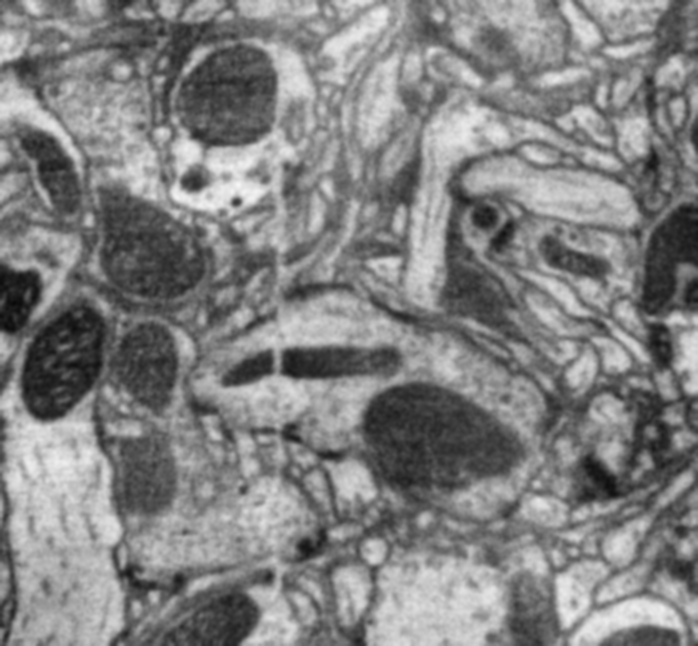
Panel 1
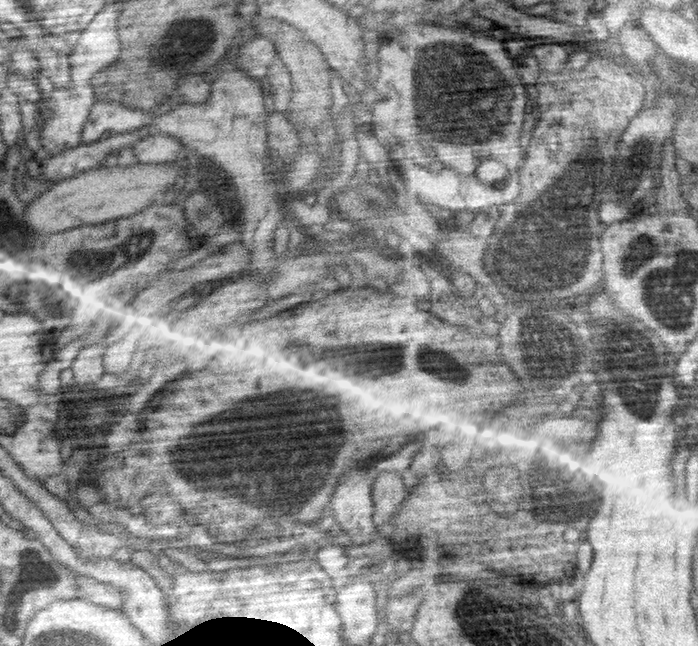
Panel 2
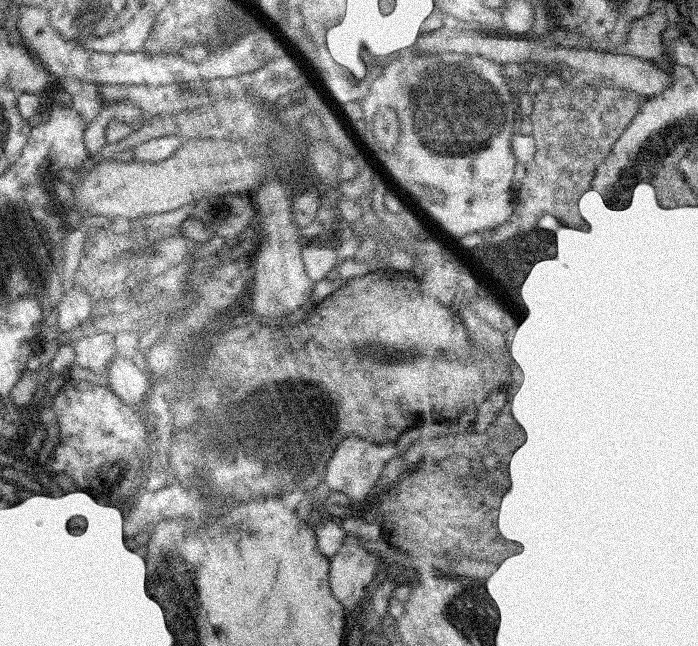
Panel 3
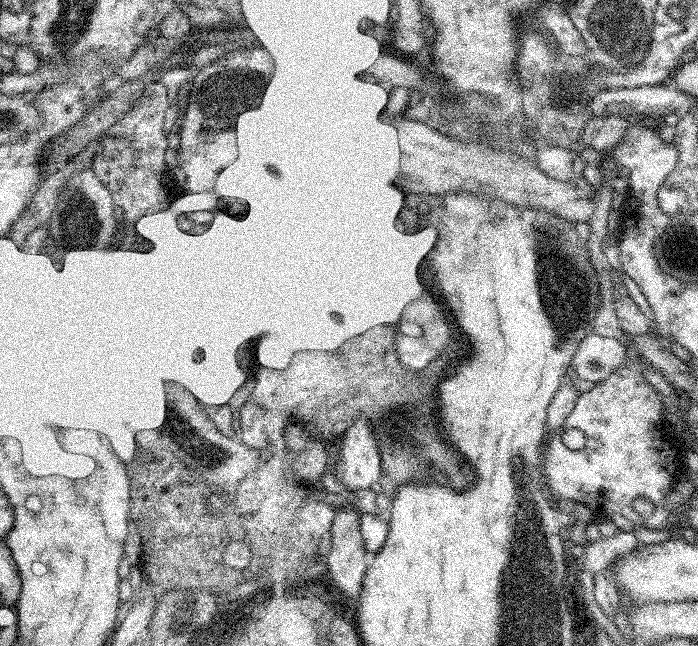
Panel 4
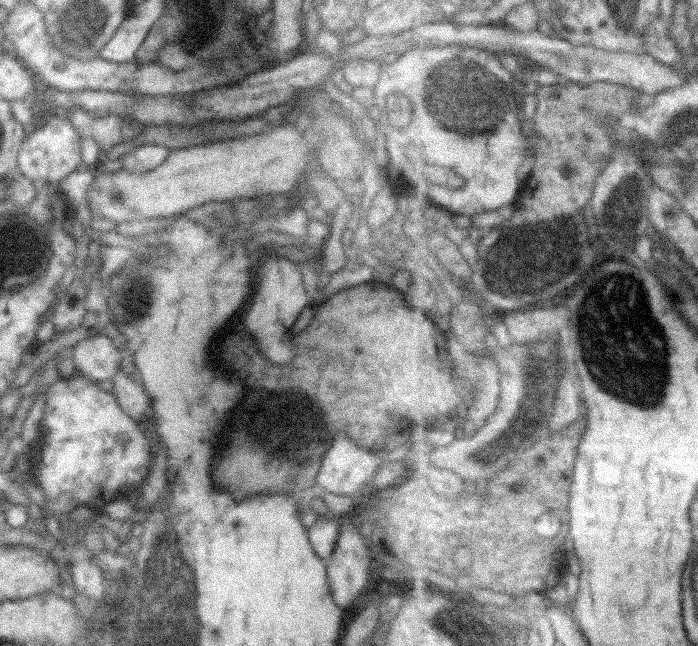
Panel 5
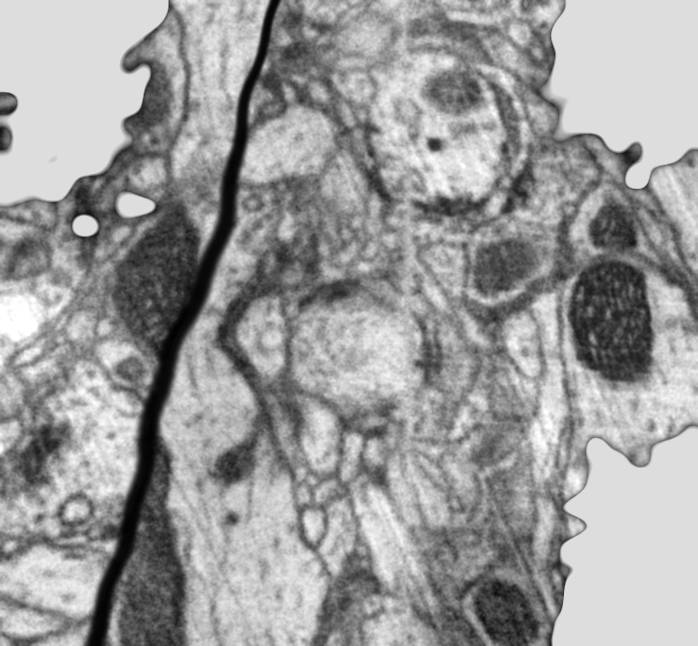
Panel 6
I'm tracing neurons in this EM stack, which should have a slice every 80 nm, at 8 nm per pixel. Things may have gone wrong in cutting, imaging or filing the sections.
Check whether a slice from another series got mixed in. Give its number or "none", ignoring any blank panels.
none

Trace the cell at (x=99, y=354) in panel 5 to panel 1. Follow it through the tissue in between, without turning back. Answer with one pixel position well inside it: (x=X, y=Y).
(x=615, y=361)

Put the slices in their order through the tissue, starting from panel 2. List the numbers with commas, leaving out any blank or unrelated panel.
2, 1, 3, 5, 4, 6

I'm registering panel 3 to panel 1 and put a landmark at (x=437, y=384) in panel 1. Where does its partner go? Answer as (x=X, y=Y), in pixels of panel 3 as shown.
(x=267, y=377)

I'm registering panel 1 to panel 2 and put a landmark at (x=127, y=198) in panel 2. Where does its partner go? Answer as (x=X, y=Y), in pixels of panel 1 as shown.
(x=560, y=202)

